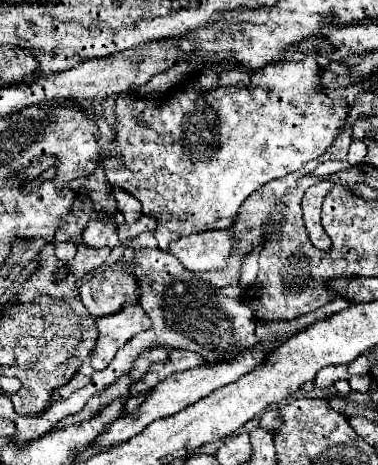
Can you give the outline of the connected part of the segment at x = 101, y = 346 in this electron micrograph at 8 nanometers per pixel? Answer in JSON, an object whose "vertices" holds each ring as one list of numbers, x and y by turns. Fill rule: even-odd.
{"vertices":[[125,303,125,307,117,315,105,315,97,319,97,345,91,355,91,363,95,371,105,369,117,349,121,349,133,335,151,327,151,319,145,315,141,305]]}

